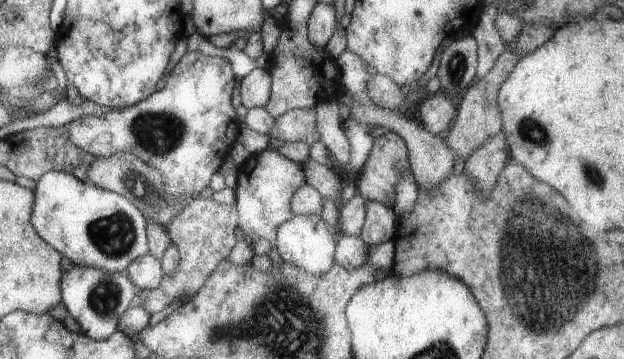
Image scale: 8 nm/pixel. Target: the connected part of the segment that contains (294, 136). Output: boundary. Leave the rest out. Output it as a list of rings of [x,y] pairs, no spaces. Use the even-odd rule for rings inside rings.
[[[293,109],[275,119],[275,127],[269,133],[269,139],[281,143],[303,141],[309,147],[319,141],[317,113],[315,109]]]

